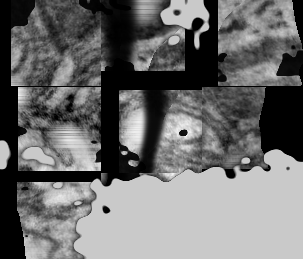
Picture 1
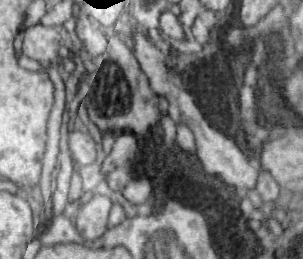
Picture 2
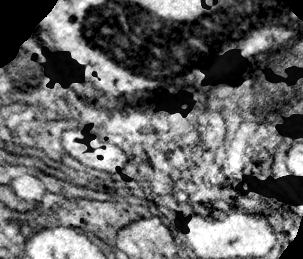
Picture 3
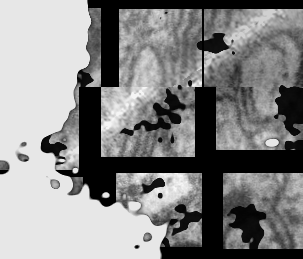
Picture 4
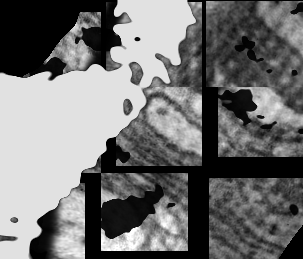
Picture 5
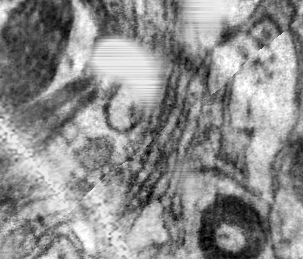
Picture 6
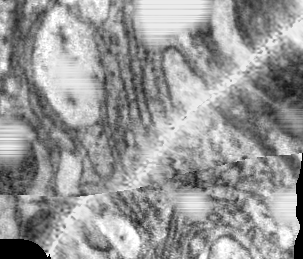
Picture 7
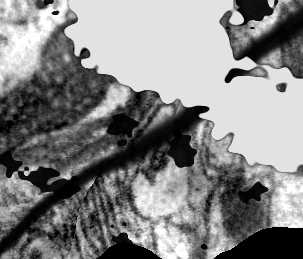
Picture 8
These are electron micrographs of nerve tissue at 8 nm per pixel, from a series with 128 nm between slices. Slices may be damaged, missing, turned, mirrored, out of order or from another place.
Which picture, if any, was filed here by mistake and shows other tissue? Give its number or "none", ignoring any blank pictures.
2

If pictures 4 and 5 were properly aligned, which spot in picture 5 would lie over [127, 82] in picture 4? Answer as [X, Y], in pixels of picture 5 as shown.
[182, 121]

